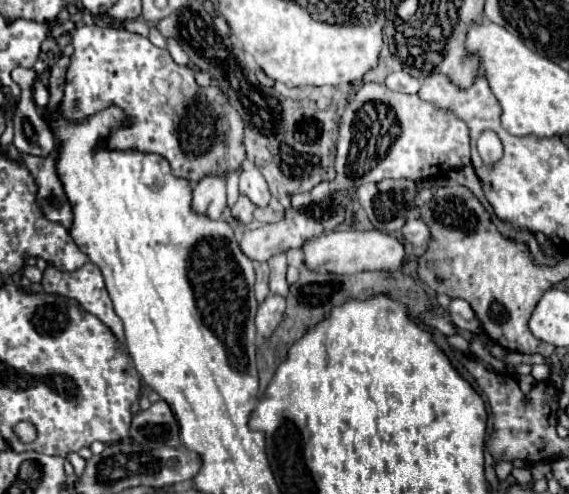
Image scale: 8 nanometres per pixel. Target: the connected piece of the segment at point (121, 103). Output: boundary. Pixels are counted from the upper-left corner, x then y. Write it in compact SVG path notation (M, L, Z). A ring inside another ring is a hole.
M97 25L75 29L71 33L71 43L75 51L67 71L65 97L59 105L63 117L79 121L109 105L123 107L133 121L113 131L107 147L159 153L169 159L175 175L191 181L213 173L229 173L241 165L245 149L241 145L243 121L239 113L229 105L219 87L199 87L193 71L177 65L167 49L155 47L143 35ZM173 77L177 77L177 83L169 83ZM171 85L183 93L181 105L171 105L165 93Z

